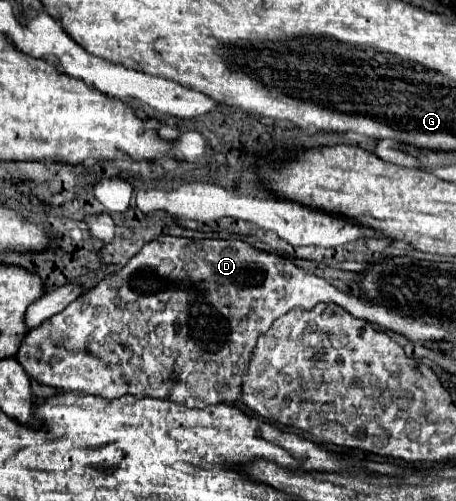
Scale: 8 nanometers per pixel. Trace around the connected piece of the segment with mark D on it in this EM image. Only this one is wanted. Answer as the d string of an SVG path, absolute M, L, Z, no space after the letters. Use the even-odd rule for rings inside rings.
M160 237L146 243L122 271L106 275L94 289L78 297L78 301L68 305L62 313L48 319L42 327L30 331L22 339L16 359L30 377L42 385L62 391L100 395L106 399L134 393L134 397L160 397L174 403L184 401L196 407L236 403L240 399L240 379L246 373L244 365L248 361L250 349L256 345L258 335L270 329L272 321L286 311L294 307L312 309L318 303L336 303L354 317L378 323L380 327L404 335L410 341L422 343L430 349L440 341L438 325L396 315L382 305L374 305L362 297L338 291L328 281L298 269L288 257L262 251L238 239L192 241L182 237ZM206 369L210 369L210 379L200 379ZM160 381L166 383L166 395L156 393L160 389Z

